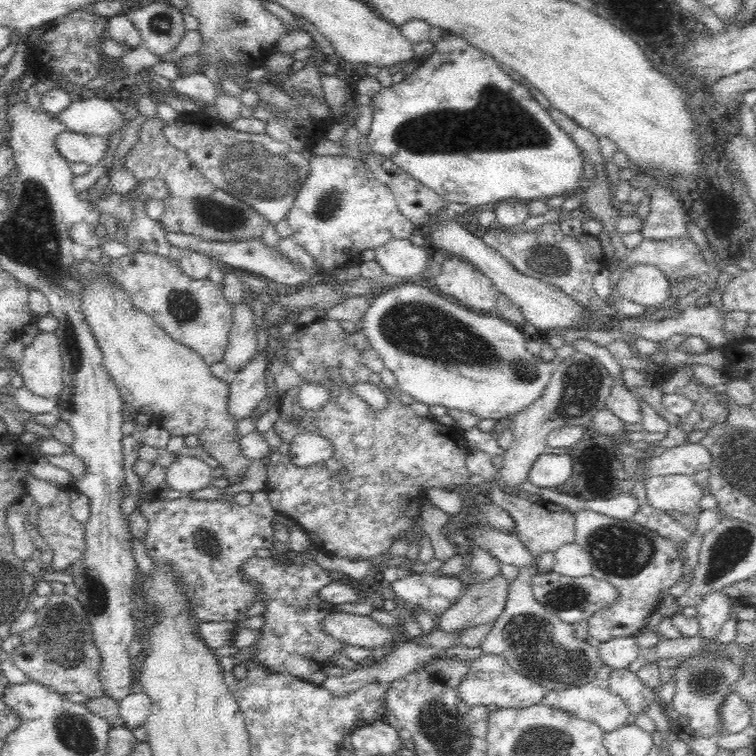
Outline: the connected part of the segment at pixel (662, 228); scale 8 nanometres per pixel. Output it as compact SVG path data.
M660 185L649 186L644 191L650 197L650 212L640 230L642 237L648 240L666 240L689 236L686 227L689 216L682 209L682 202Z

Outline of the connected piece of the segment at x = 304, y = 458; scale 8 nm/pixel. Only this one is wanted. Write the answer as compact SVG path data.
M298 433L290 444L290 462L298 468L312 468L334 456L334 444L316 433Z

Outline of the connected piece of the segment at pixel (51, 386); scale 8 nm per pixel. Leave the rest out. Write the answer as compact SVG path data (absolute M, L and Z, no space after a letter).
M40 331L31 339L32 343L23 349L23 355L19 363L18 374L22 377L23 386L32 394L41 396L43 400L53 399L61 393L63 384L63 360L61 357L59 338L55 332Z

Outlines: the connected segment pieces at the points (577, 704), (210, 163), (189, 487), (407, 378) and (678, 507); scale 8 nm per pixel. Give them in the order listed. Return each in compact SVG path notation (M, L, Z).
M602 664L592 682L560 690L547 690L541 703L562 710L584 721L594 722L605 733L614 732L614 730L618 730L625 726L627 718L631 713L626 703L615 692L612 692L608 686L608 678L612 671L613 670L608 665Z
M201 111L180 115L176 120L166 122L163 134L168 143L184 153L216 188L245 202L274 226L287 218L299 188L309 173L307 155L294 152L287 144L276 142L266 133L250 134L226 127L218 122L218 118Z
M178 456L168 467L166 483L172 490L195 493L212 484L211 474L206 462L192 456Z
M400 283L395 287L384 290L384 293L380 294L369 304L364 316L359 320L359 328L361 328L364 336L366 336L368 344L381 356L385 368L388 368L388 370L394 373L397 380L397 393L408 394L416 402L422 402L422 404L427 404L428 406L444 406L444 408L450 410L463 410L464 412L474 414L480 420L490 419L496 422L506 418L513 418L515 414L526 410L543 393L545 386L551 381L554 369L559 365L558 360L542 362L538 357L530 353L526 347L528 334L522 328L515 326L508 320L502 319L496 313L481 314L470 311L451 298L434 294L432 290L424 288L424 286L412 286L412 284L402 286L402 283Z
M672 474L652 476L644 481L648 505L659 512L681 512L697 519L704 512L699 502L705 494L704 486L695 482L694 476Z

